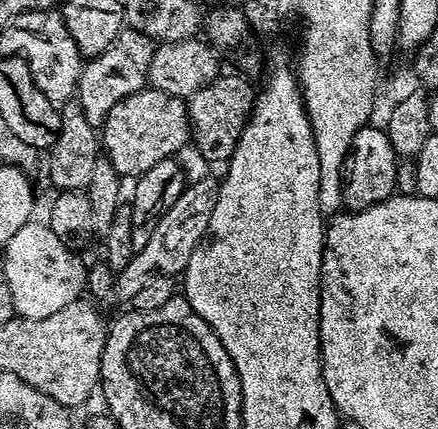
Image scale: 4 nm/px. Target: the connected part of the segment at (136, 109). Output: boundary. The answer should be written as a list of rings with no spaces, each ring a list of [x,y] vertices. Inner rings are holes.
[[[145,87],[143,89],[139,89],[139,91],[137,91],[134,95],[130,95],[126,99],[122,99],[118,103],[114,103],[114,107],[106,115],[106,119],[102,126],[102,153],[103,156],[108,158],[108,162],[114,167],[114,171],[120,174],[121,178],[128,179],[129,177],[129,179],[135,179],[141,177],[146,171],[150,171],[150,167],[154,167],[154,163],[169,160],[169,158],[173,155],[176,155],[176,152],[178,152],[179,149],[187,143],[187,141],[189,144],[191,132],[192,123],[188,119],[188,106],[185,98],[175,97],[174,95],[166,95],[166,91],[158,91],[151,87]]]

